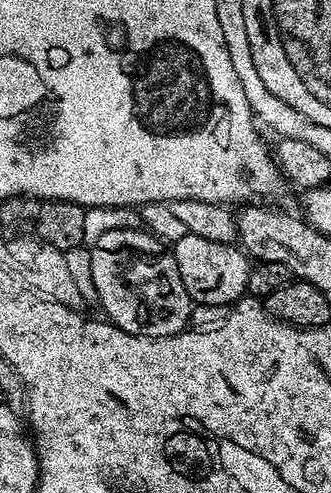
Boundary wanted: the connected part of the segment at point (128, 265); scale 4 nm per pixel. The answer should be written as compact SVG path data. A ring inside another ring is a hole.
M110 229L92 245L96 301L102 304L111 325L137 337L171 337L191 324L192 302L184 291L177 257L157 237L139 229Z

